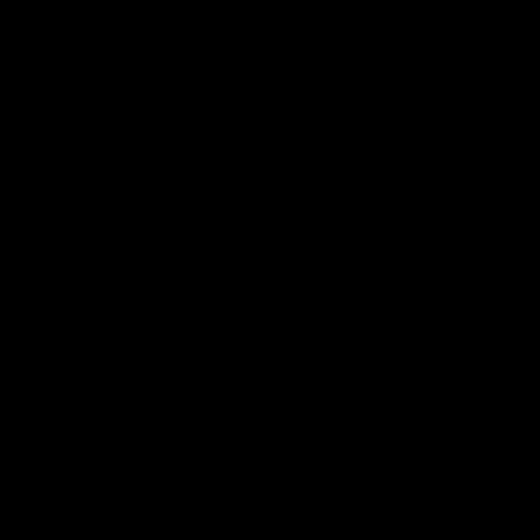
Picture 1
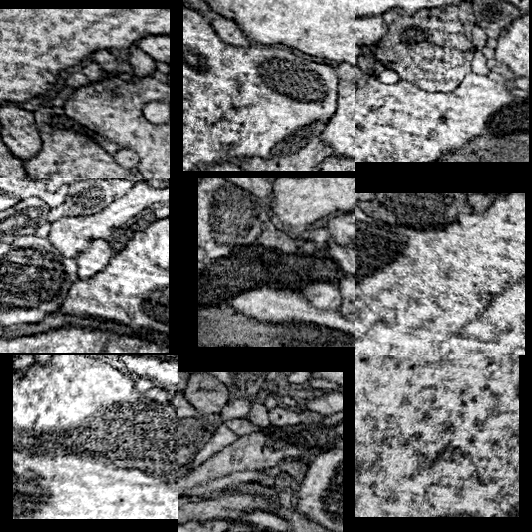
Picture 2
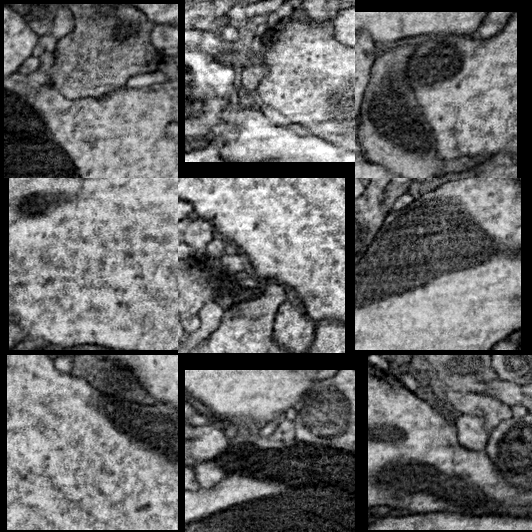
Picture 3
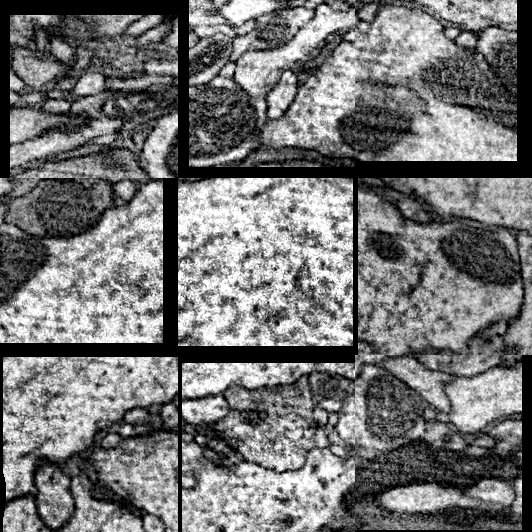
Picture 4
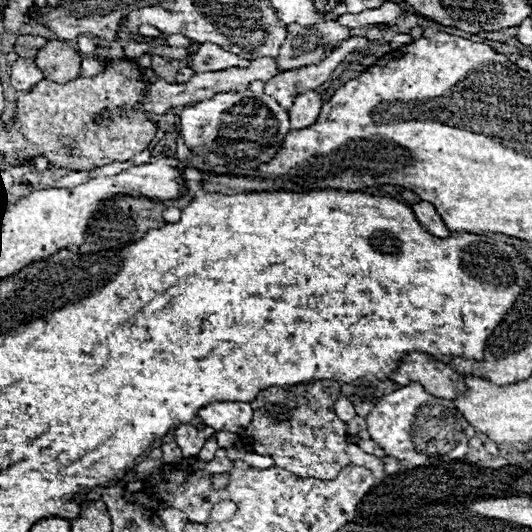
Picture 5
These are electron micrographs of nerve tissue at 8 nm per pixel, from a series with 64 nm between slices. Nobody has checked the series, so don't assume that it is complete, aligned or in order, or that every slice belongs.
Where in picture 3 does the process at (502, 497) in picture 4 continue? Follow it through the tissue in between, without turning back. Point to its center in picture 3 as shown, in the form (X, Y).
(208, 474)

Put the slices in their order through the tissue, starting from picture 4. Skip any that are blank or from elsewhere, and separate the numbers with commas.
4, 2, 5, 3

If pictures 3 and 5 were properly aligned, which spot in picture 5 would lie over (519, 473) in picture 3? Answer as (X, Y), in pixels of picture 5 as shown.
(255, 148)

